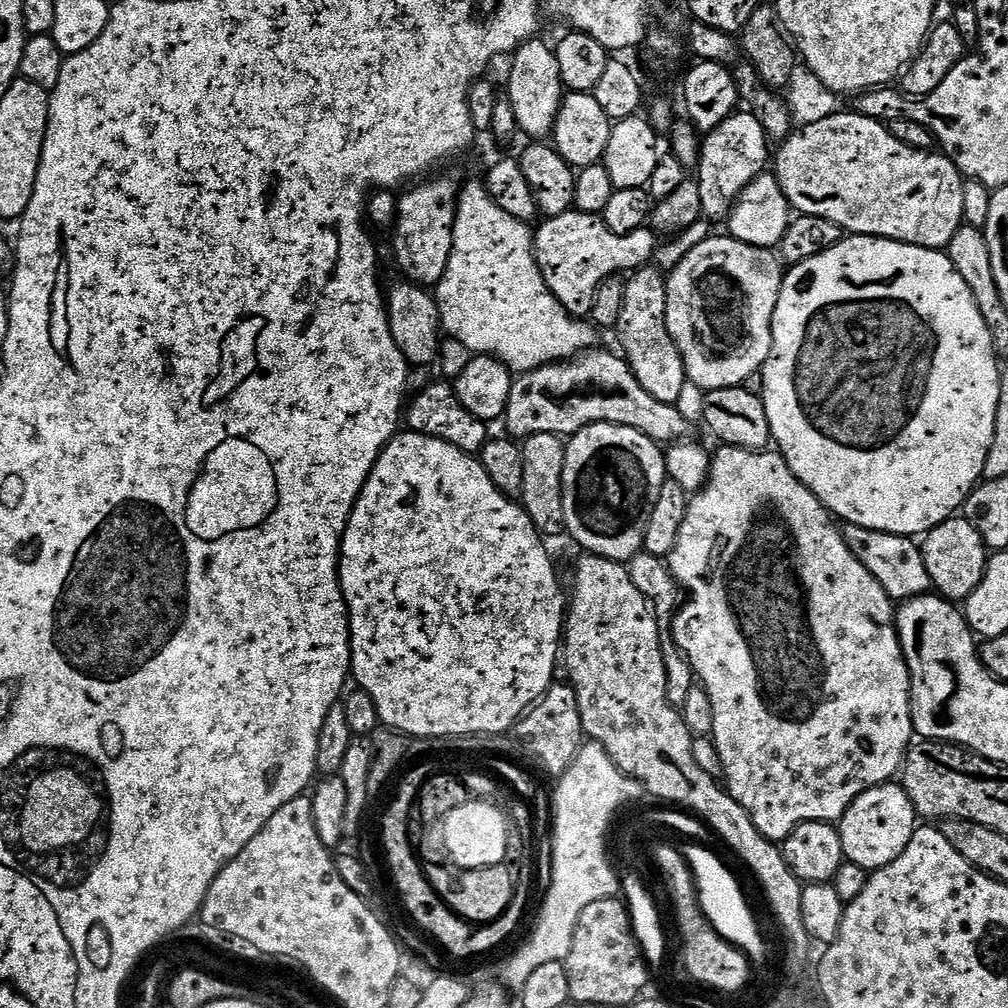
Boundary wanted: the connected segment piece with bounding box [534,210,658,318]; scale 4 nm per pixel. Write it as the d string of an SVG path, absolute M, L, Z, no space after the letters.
M573 210L566 214L547 217L543 223L544 225L540 229L537 227L534 232L534 251L538 266L542 270L542 278L554 294L554 298L558 298L558 302L562 302L565 310L577 318L591 317L596 287L603 280L617 274L631 274L645 267L651 261L648 259L656 252L658 236L651 227L645 226L630 234L614 234L604 225L603 219L594 212Z

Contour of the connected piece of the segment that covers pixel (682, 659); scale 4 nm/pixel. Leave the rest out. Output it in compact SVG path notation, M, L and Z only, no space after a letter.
M641 550L637 556L633 556L631 560L627 561L627 566L634 586L638 586L638 590L642 590L642 594L656 613L662 658L666 666L666 698L675 708L683 709L686 697L690 695L692 688L697 687L698 681L696 675L692 673L692 668L684 653L674 642L674 634L672 633L672 621L678 611L678 601L681 599L679 596L682 596L682 589L676 583L676 579L672 577L672 571L669 570L667 563L659 556Z

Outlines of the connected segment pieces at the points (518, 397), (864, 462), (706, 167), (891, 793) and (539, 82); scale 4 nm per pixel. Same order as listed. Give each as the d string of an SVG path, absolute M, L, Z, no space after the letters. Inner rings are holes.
M589 350L581 355L572 357L567 362L559 364L547 364L533 372L517 375L512 381L509 404L505 408L502 424L508 427L507 435L512 438L527 438L534 434L549 432L561 438L571 438L578 430L582 430L587 424L617 424L618 426L630 426L646 438L657 442L680 442L688 436L694 428L693 421L688 420L680 413L679 407L666 402L658 402L654 394L646 394L634 378L627 360L623 355L612 352L600 352L601 350Z
M845 235L830 250L826 250L801 264L791 265L784 272L784 281L778 294L778 306L774 310L774 318L772 319L772 349L768 355L768 361L762 369L764 377L762 399L766 418L770 422L772 440L780 455L784 457L786 466L790 466L790 470L794 470L798 482L802 482L802 486L810 489L837 521L843 522L845 525L853 524L854 526L862 526L866 530L878 530L895 536L923 538L934 531L942 522L953 519L963 509L966 498L976 489L983 477L986 454L990 454L990 442L994 442L994 422L998 418L998 394L1000 393L1002 365L996 359L998 359L998 353L992 341L990 326L986 326L986 318L982 318L982 310L978 310L978 302L974 302L974 294L970 294L970 286L966 286L966 281L962 279L962 274L958 274L954 262L950 262L947 251L903 244L897 240L883 240L877 236Z
M749 110L733 112L726 122L703 137L700 163L694 179L702 198L702 213L707 219L709 216L712 220L727 221L742 190L746 190L746 186L750 186L750 182L754 182L754 178L758 178L769 167L768 147L770 141L765 136L761 122Z
M899 783L879 784L854 798L838 822L845 860L875 870L894 862L910 842L918 827L918 817L910 798Z
M533 38L521 44L511 60L512 73L508 76L506 89L514 108L514 118L517 119L519 131L524 136L532 136L528 138L551 137L556 115L566 95L555 51L551 47L547 48L540 38Z

